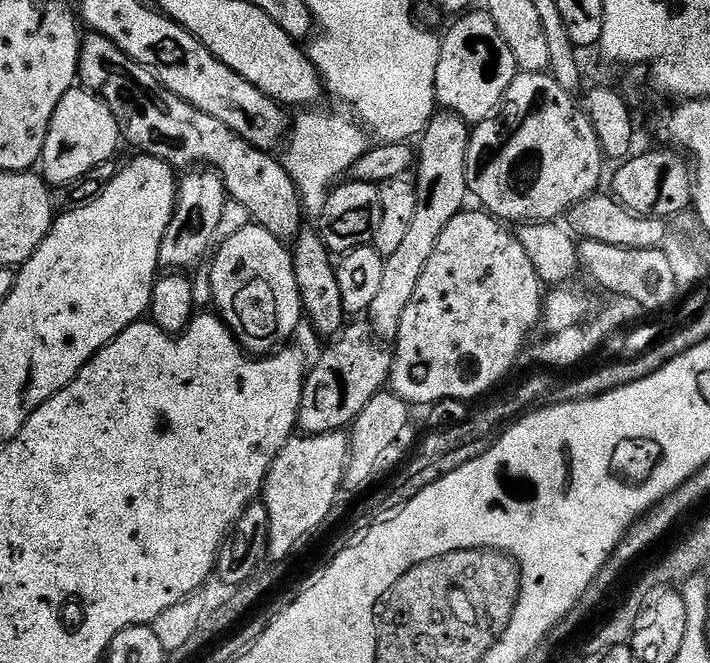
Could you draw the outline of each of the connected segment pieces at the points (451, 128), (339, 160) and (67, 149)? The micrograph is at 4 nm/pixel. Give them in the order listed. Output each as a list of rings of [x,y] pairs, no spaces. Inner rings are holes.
[[[447,110],[437,111],[419,137],[418,167],[414,172],[418,207],[414,223],[396,253],[385,259],[378,295],[366,313],[372,333],[381,342],[395,341],[402,314],[406,314],[406,306],[410,306],[410,298],[414,298],[414,286],[418,286],[418,278],[422,278],[422,270],[426,270],[426,262],[430,262],[438,238],[442,238],[442,230],[450,226],[450,218],[465,211],[467,204],[464,203],[470,200],[468,147],[471,137],[468,121]]]
[[[304,110],[300,117],[293,119],[290,131],[283,145],[282,163],[300,192],[302,207],[309,217],[319,218],[326,206],[330,189],[349,173],[354,162],[368,151],[370,141],[364,132],[352,132],[352,124],[344,116],[331,116],[320,110]]]
[[[73,86],[52,115],[42,157],[42,175],[52,186],[75,185],[94,166],[112,160],[119,144],[122,144],[122,129],[108,103],[83,86]]]

